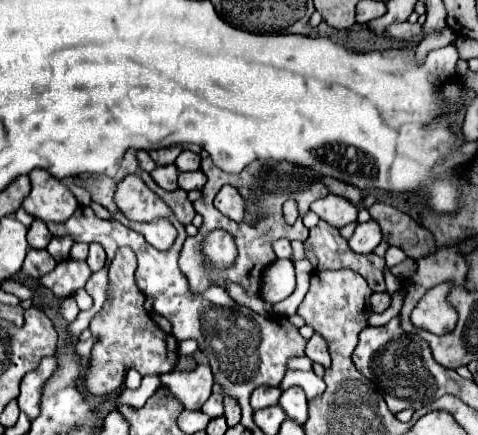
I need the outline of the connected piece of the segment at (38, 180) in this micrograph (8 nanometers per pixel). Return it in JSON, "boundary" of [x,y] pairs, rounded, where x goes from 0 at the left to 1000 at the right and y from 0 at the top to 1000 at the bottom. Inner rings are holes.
{"boundary":[[[67,391],[67,441],[46,464],[46,478],[92,510],[138,510],[163,478],[151,441],[96,391]]]}

